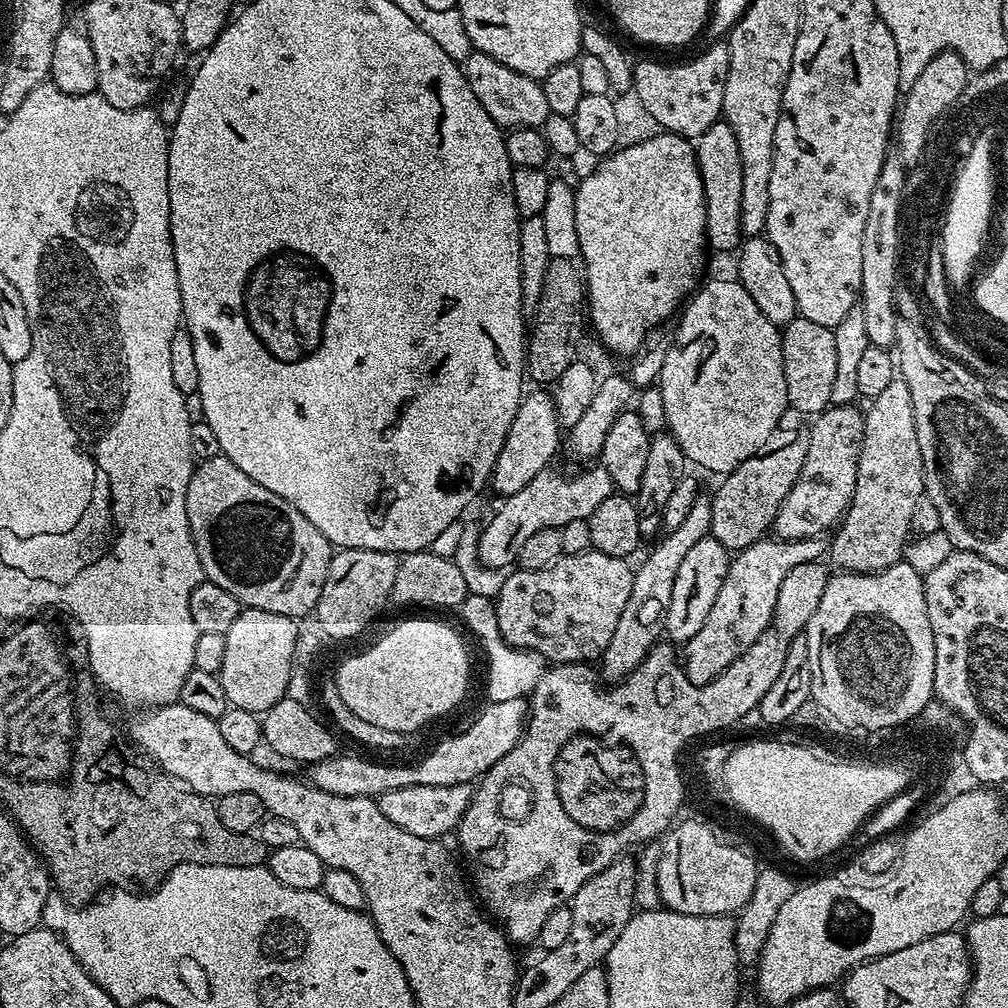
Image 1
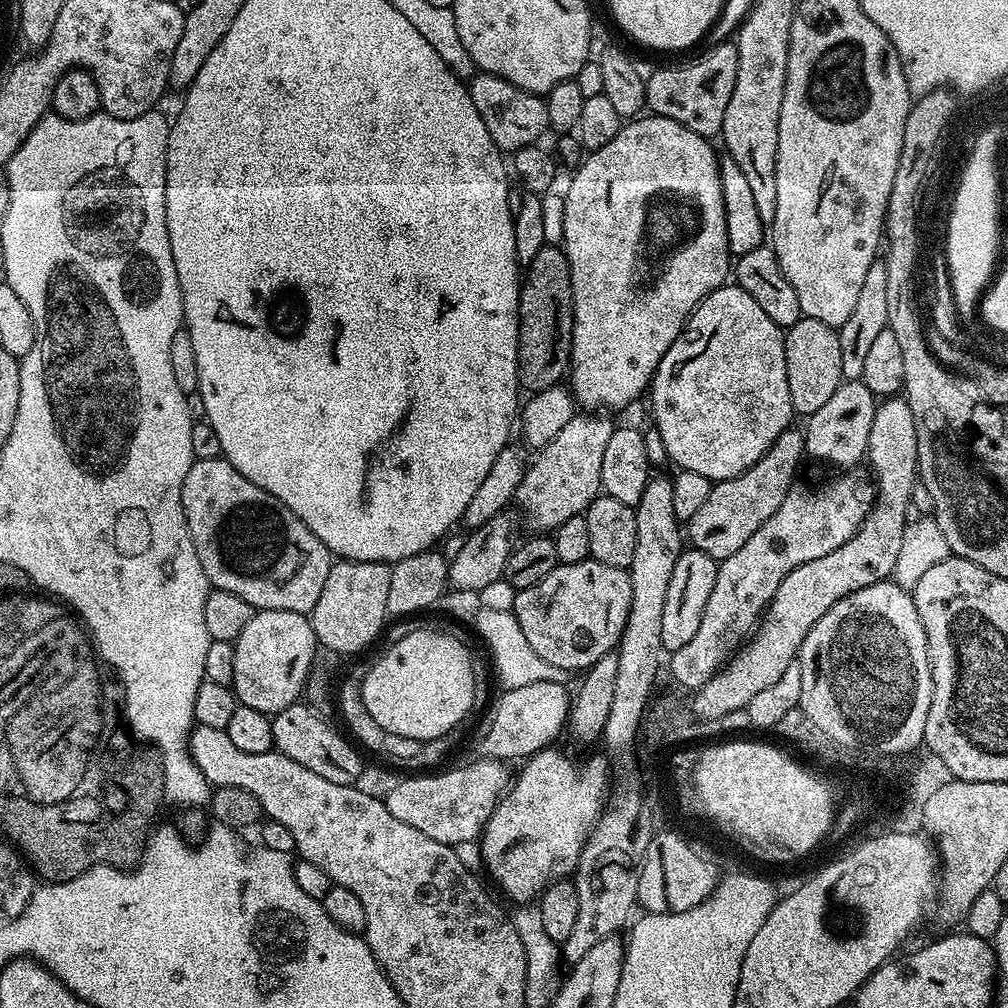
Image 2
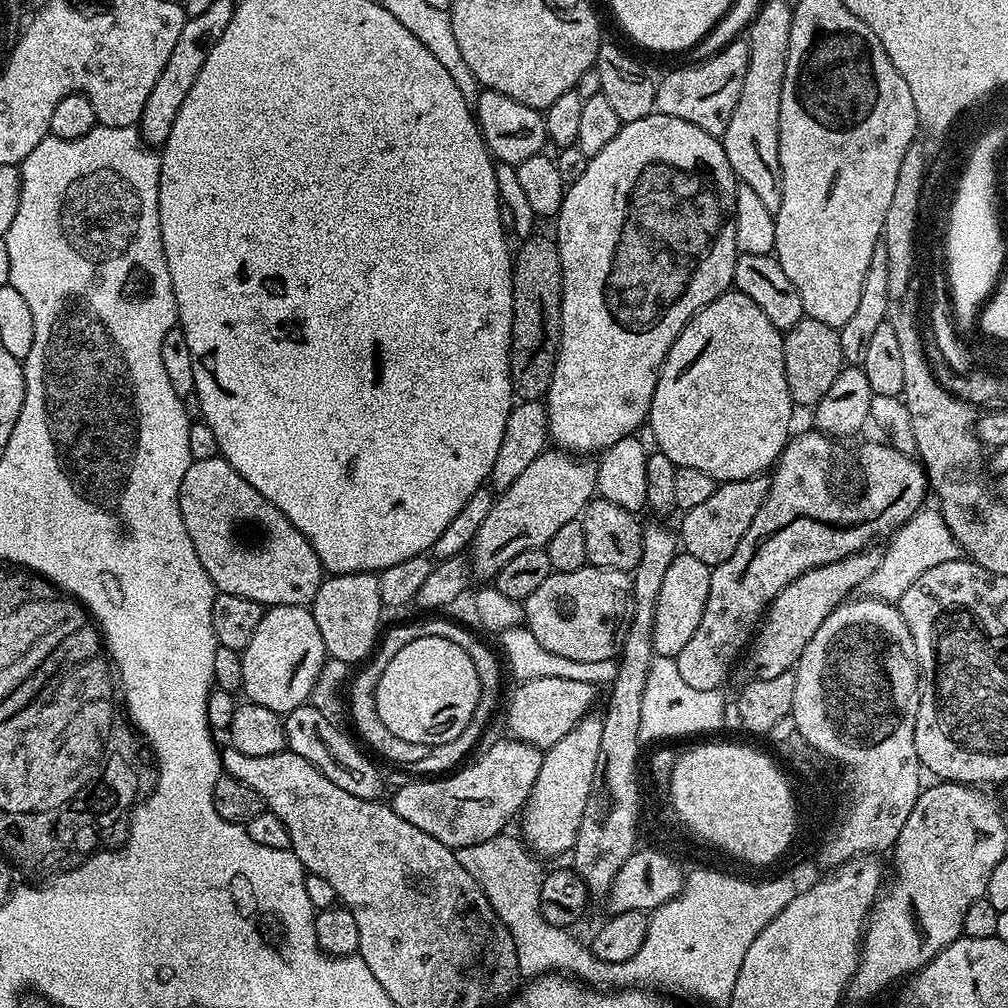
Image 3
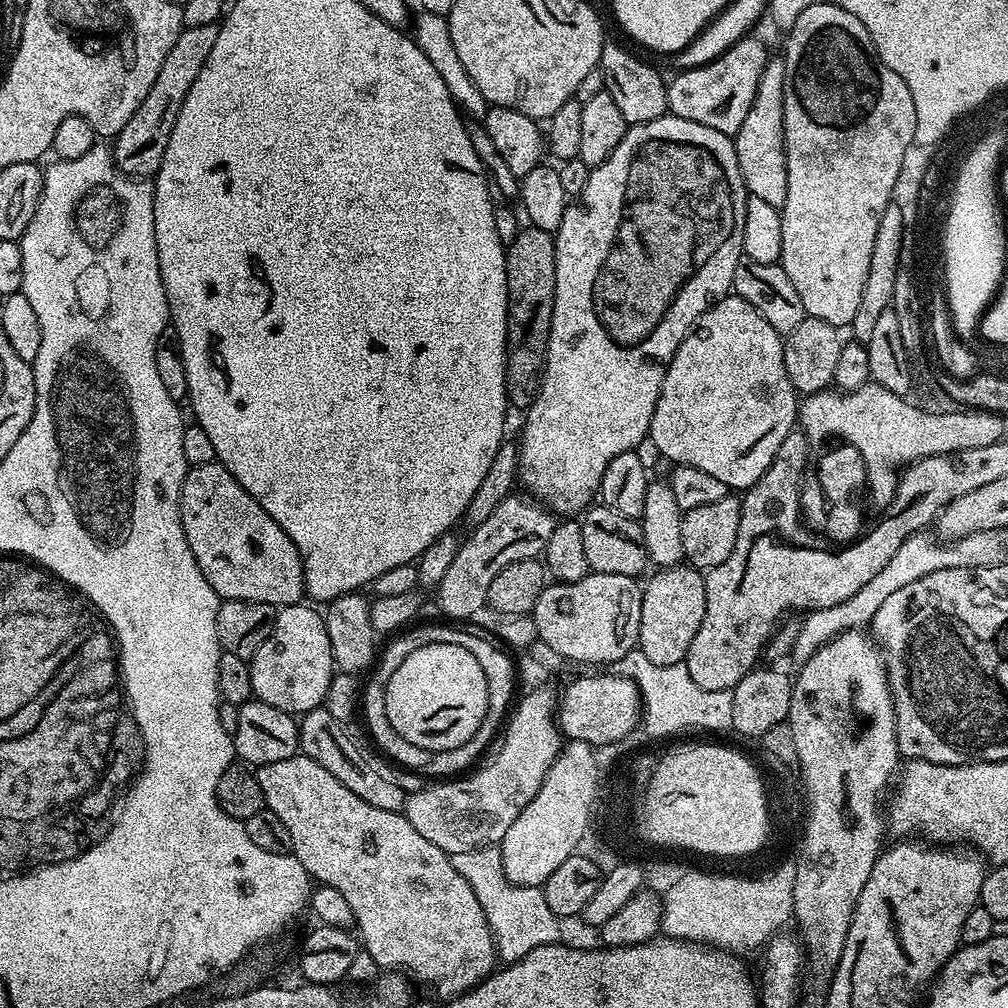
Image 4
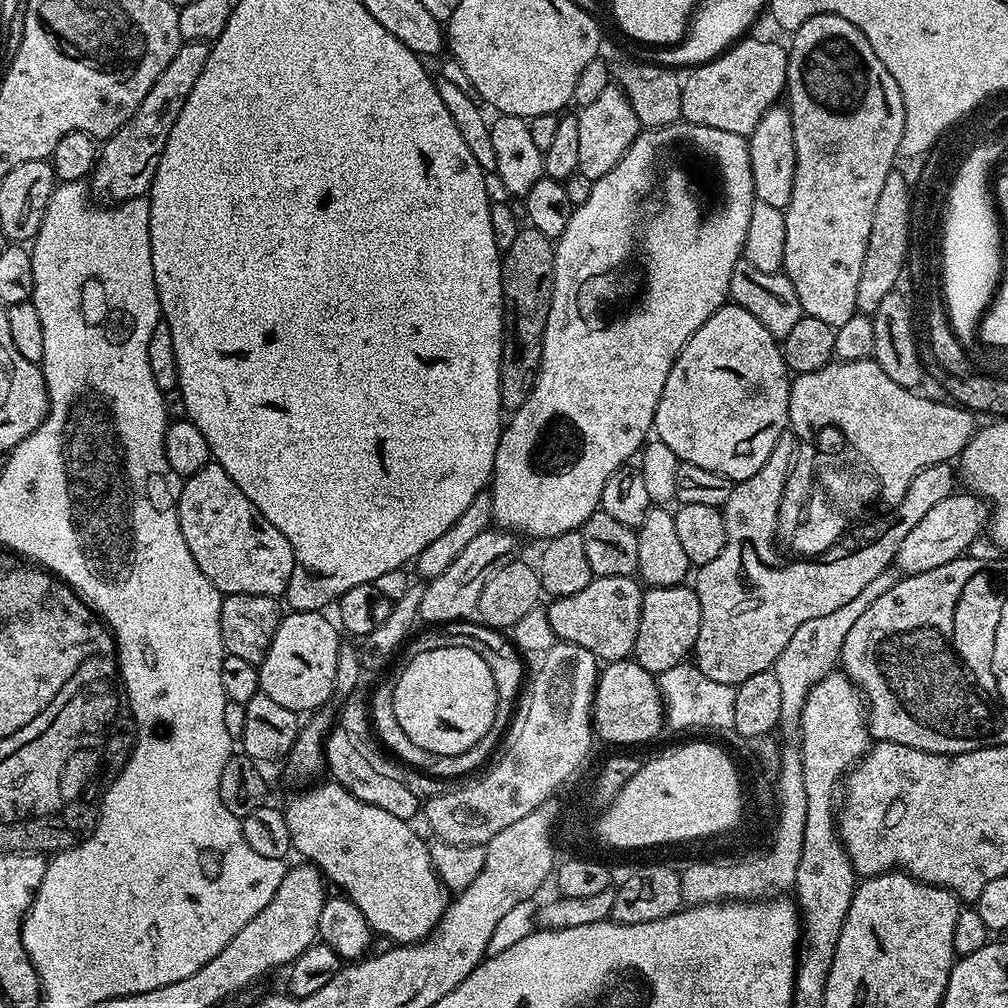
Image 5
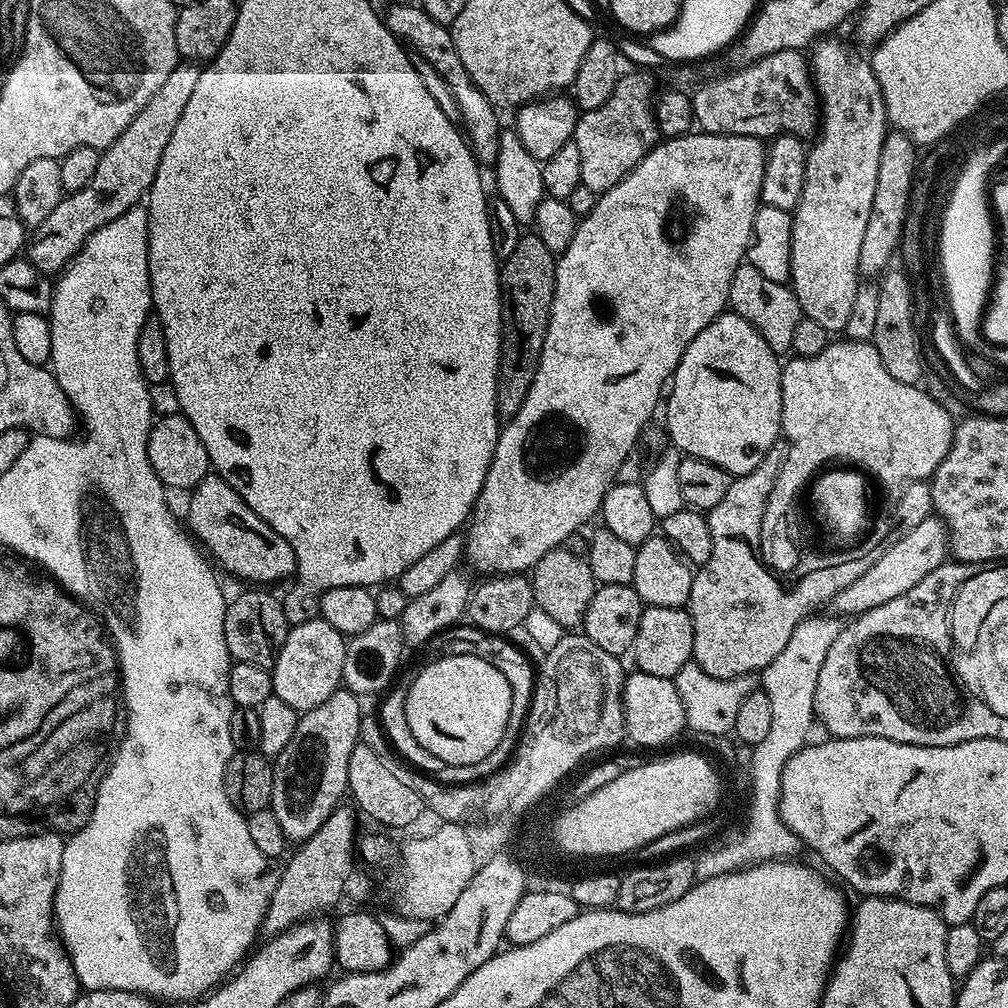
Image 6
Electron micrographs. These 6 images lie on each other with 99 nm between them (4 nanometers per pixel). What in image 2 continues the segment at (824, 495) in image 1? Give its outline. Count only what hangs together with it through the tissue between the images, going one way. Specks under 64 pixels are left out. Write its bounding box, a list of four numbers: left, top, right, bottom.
[803,380,877,470]

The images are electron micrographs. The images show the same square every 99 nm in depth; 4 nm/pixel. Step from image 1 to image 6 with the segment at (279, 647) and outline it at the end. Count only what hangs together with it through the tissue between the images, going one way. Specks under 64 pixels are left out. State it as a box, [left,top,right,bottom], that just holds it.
[270,618,346,714]

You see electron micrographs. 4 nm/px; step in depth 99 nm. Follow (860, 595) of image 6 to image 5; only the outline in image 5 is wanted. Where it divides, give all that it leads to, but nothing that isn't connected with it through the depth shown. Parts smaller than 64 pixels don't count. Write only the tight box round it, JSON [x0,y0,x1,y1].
[895,492,990,576]

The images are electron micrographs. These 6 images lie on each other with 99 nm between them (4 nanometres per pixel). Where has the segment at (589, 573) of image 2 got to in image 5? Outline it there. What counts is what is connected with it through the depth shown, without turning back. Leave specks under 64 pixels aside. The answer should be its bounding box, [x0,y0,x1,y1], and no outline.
[547,576,644,661]

